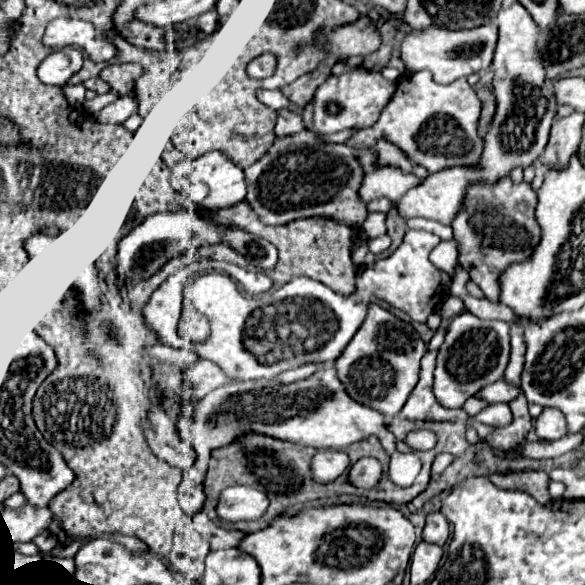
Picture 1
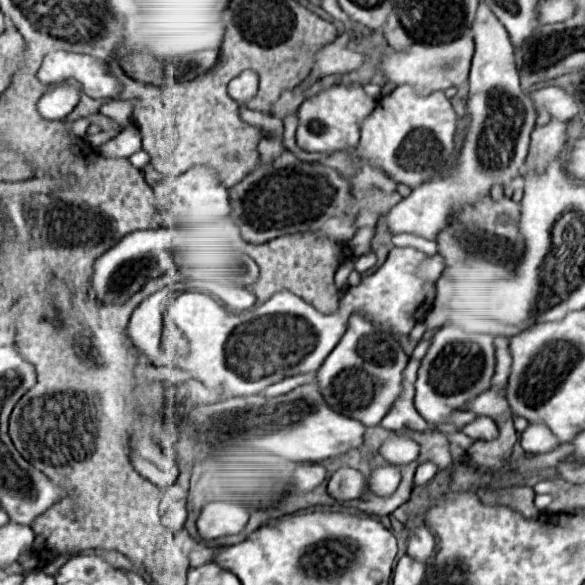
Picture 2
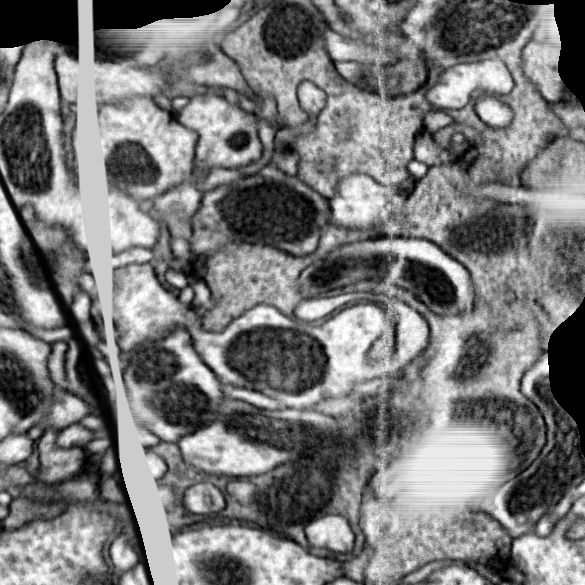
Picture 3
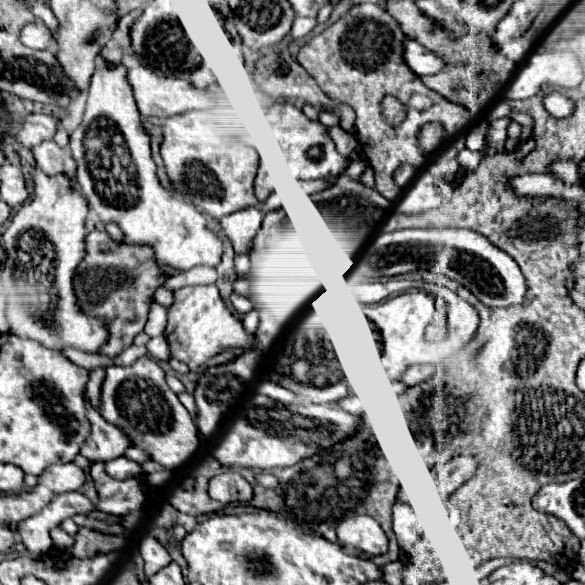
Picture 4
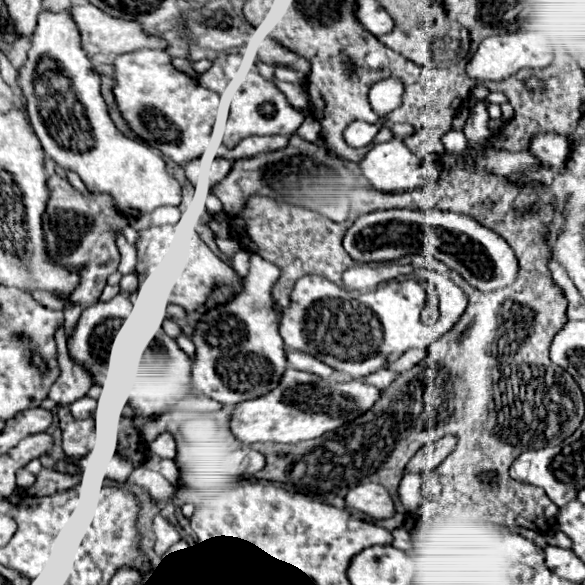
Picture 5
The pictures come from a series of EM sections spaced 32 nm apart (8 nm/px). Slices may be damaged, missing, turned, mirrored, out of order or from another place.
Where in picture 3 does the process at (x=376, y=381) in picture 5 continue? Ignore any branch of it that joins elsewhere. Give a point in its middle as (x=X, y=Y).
(x=334, y=408)

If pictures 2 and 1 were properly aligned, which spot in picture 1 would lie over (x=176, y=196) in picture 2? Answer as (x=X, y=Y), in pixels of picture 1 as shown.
(x=196, y=177)

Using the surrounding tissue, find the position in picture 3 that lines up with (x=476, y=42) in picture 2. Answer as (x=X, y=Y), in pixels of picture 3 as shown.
(x=53, y=59)

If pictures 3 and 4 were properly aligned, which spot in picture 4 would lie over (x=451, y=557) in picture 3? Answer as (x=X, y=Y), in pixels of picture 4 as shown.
(x=517, y=556)

